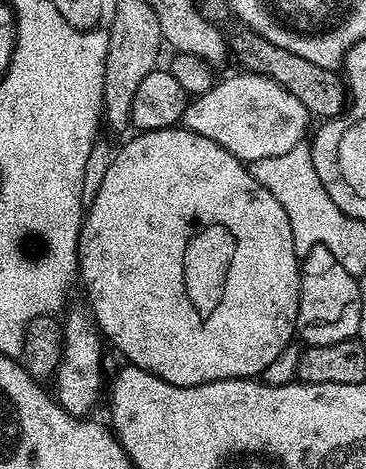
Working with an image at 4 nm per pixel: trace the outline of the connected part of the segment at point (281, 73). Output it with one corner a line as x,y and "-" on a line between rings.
241,28
240,33
229,36
228,47
232,57
241,64
245,72
260,74
262,77
272,78
278,85
284,87
290,94
295,95
306,111
311,115
320,115
319,118
329,119
337,117
346,107
348,93
343,78
333,69
319,67
300,55
276,47
272,42
264,39
255,30

